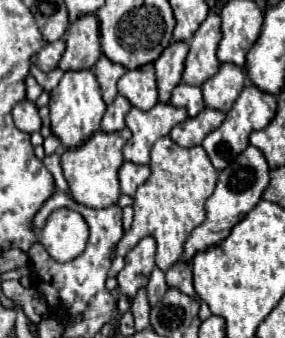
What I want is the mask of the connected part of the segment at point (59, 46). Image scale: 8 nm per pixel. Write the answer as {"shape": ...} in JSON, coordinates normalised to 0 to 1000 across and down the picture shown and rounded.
{"shape":[[[196,118],[161,130],[140,154],[133,154],[133,201],[147,213],[182,213],[189,201],[204,201],[204,183],[218,172],[218,154],[232,142],[225,118]]]}

